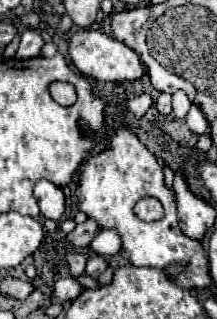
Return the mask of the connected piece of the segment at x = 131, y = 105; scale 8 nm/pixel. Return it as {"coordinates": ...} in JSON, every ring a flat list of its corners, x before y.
{"coordinates":[[143,92,141,96,125,98,125,106,127,106,137,118,141,118,141,116,151,108,151,104,153,104,153,98,151,98,151,94,147,94,147,92]]}

